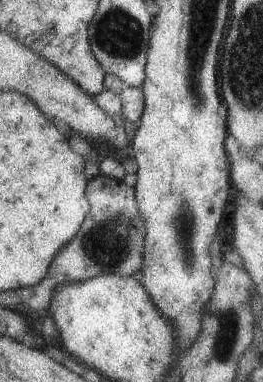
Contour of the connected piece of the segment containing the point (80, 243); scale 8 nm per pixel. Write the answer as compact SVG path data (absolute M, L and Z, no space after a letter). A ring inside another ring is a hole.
M92 177L87 181L86 200L89 211L76 235L56 253L48 267L46 276L36 285L19 288L20 297L26 309L47 310L52 291L58 283L84 281L96 275L116 273L118 276L136 276L142 257L142 239L144 239L144 221L134 203L134 191L123 181L108 177Z

